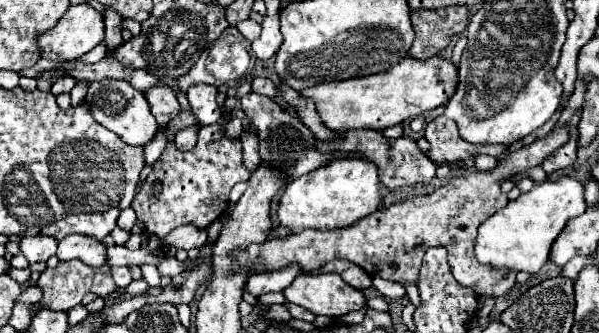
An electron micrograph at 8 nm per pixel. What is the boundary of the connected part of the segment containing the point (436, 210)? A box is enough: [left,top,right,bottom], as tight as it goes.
[235,123,571,297]

